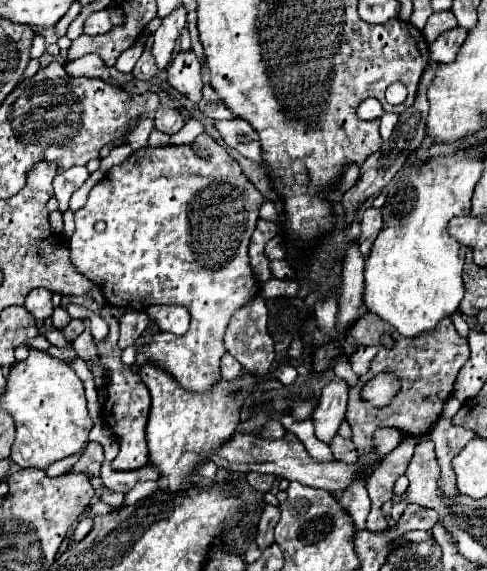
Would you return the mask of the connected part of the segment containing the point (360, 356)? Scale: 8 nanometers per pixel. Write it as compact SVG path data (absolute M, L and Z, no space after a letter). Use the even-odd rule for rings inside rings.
M360 347L360 349L350 357L350 365L352 365L354 373L356 373L356 375L366 373L366 369L368 369L368 365L370 365L370 361L372 361L372 357L374 357L376 353L378 353L376 347Z

